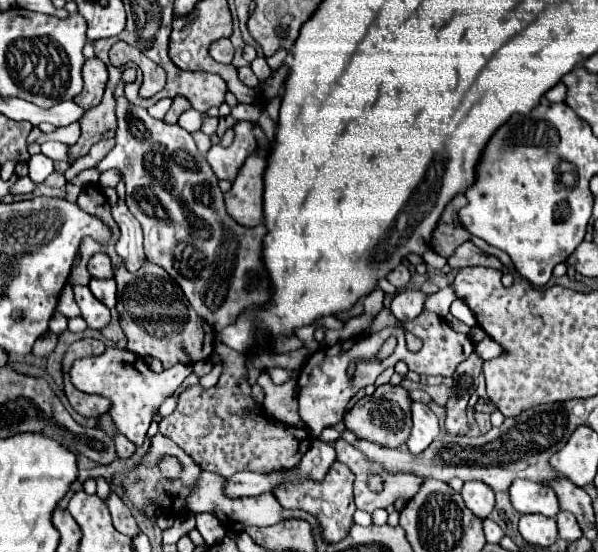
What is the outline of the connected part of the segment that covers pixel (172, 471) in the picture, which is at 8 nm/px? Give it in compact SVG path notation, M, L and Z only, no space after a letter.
M165 457L165 461L161 463L161 471L163 471L163 475L167 479L175 479L175 477L179 477L181 467L179 467L179 463L173 457Z

